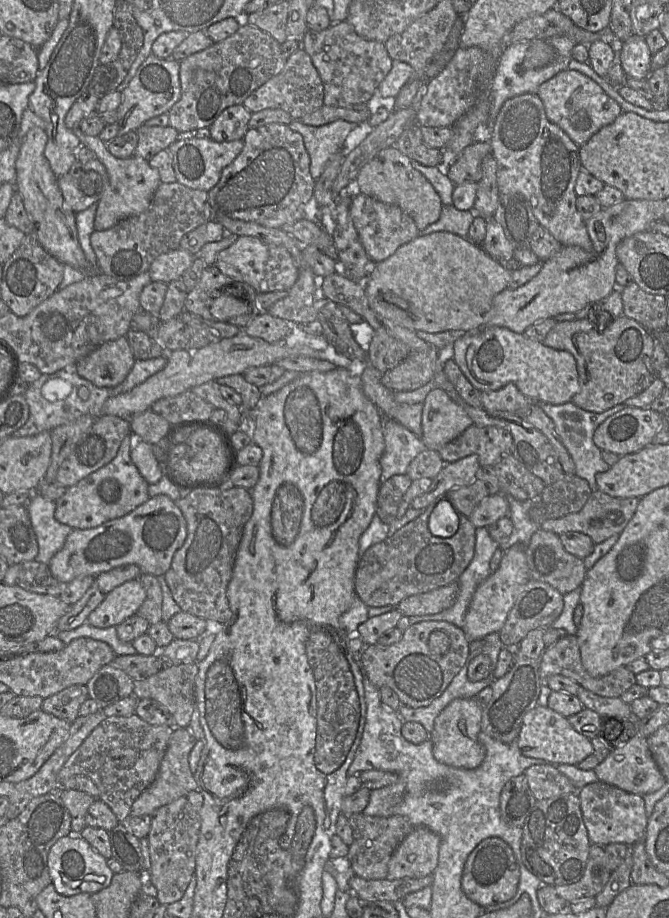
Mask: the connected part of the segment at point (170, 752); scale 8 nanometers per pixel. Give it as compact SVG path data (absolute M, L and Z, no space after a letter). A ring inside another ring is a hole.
M174 727L156 778L133 803L130 811L131 816L151 815L158 808L177 800L191 791L197 791L197 783L189 765L189 756L195 744L196 739L188 729Z

